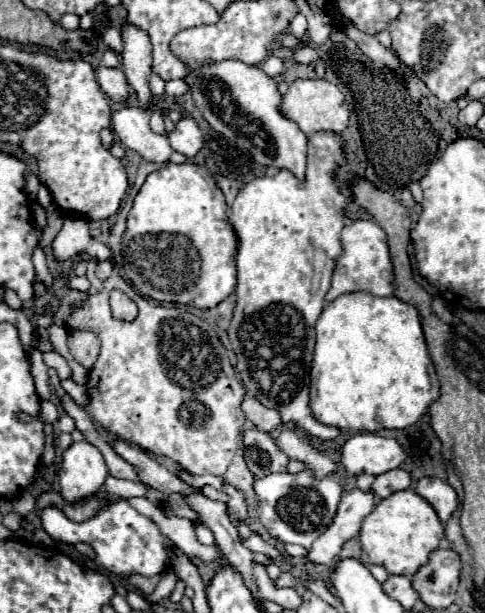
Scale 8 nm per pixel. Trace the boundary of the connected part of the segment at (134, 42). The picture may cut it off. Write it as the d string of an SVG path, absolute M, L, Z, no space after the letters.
M123 24L121 36L125 42L125 50L121 54L123 70L129 80L129 88L135 94L139 108L147 110L153 102L151 90L149 90L149 76L151 76L151 42L147 32Z

